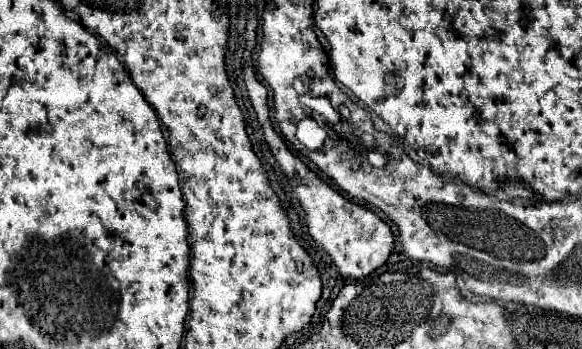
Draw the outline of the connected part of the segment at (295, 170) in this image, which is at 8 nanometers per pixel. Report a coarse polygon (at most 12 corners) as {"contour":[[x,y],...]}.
{"contour":[[242,76],[272,156],[302,204],[308,236],[344,278],[366,278],[394,236],[332,190],[272,128],[268,90]]}

